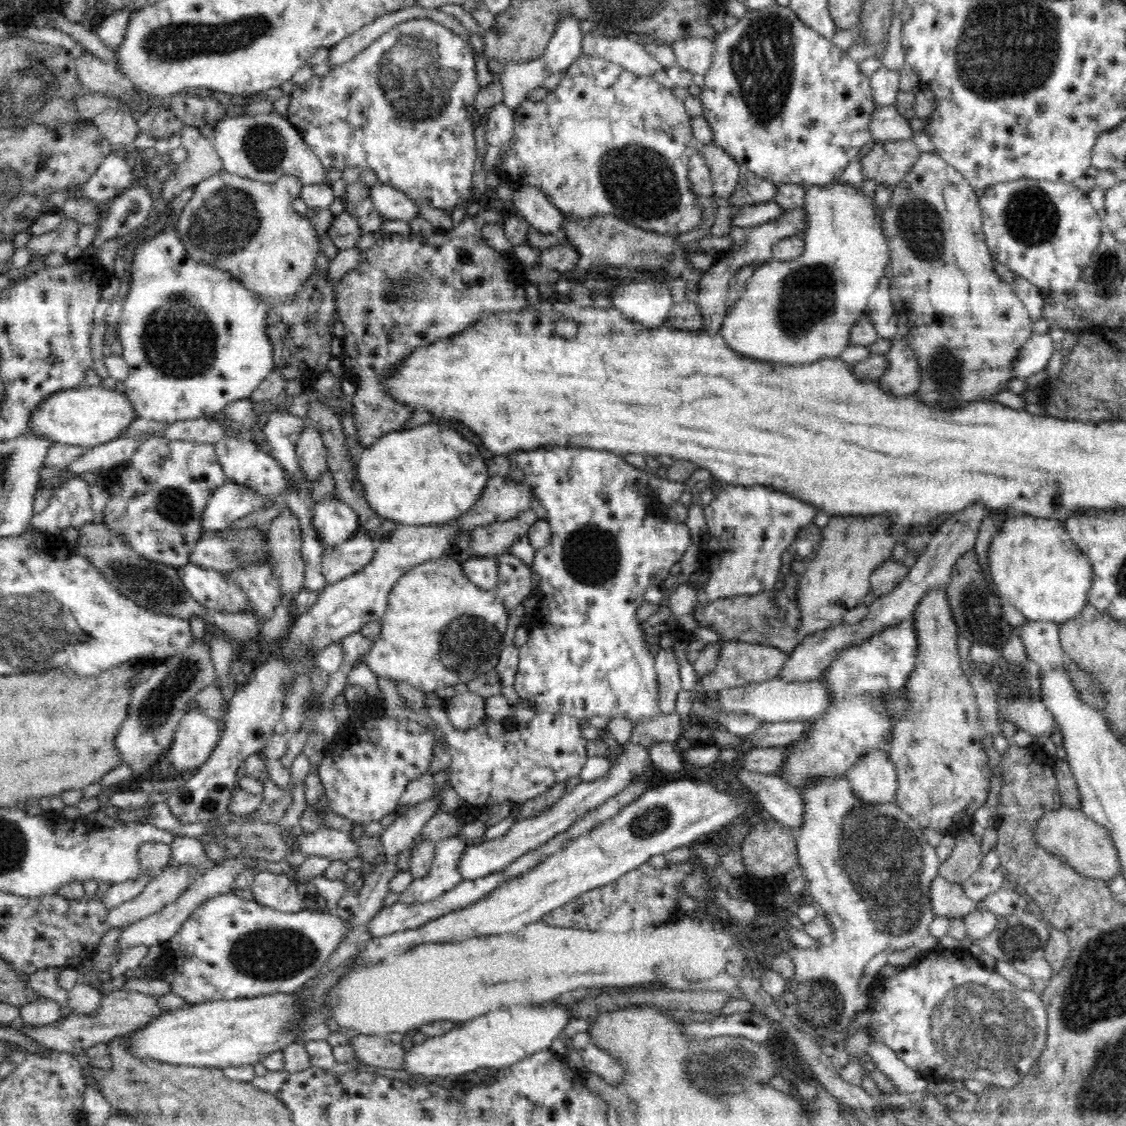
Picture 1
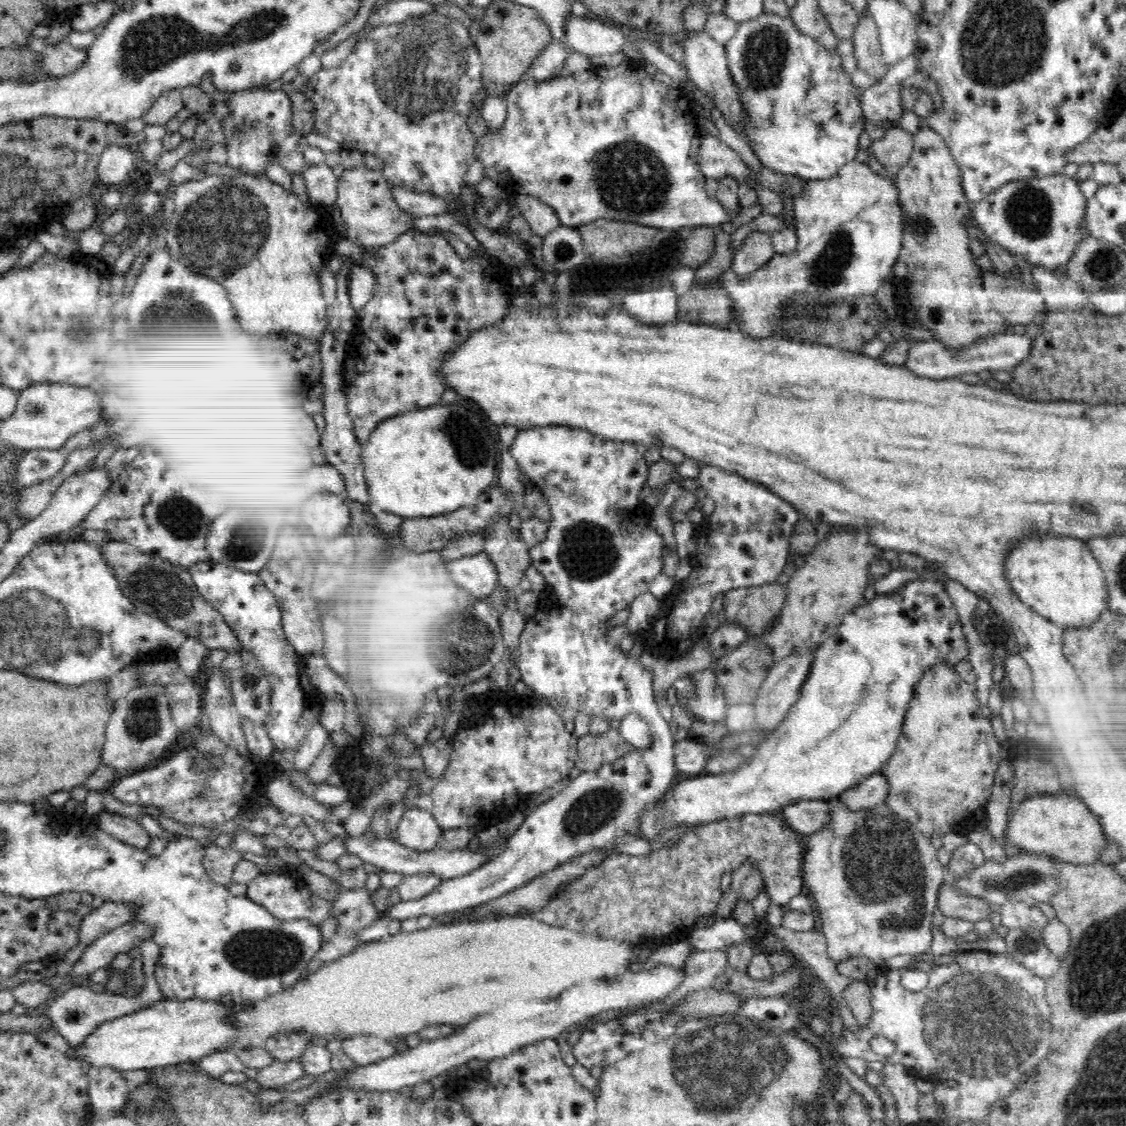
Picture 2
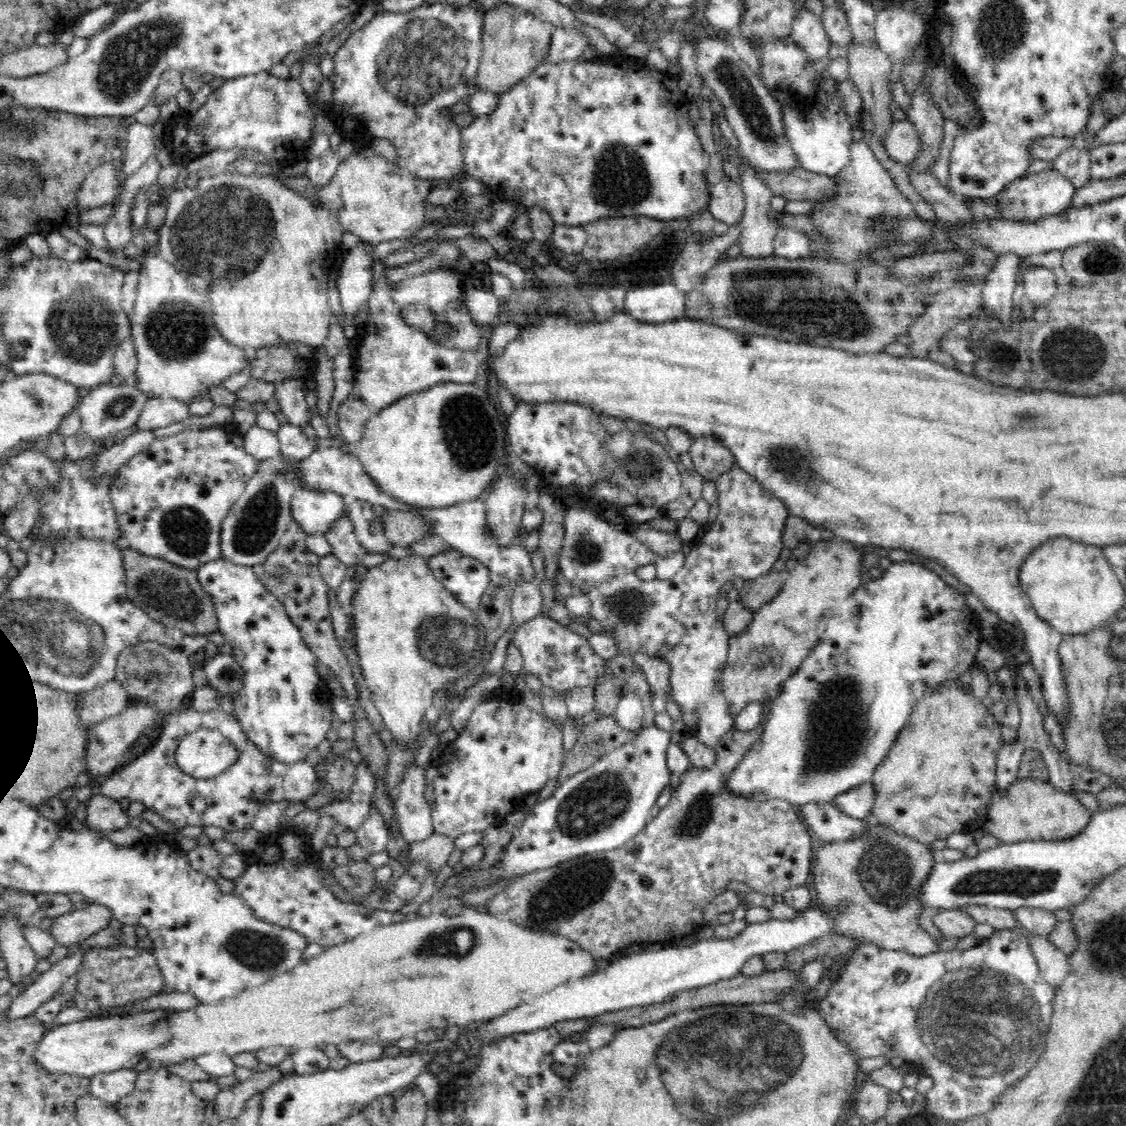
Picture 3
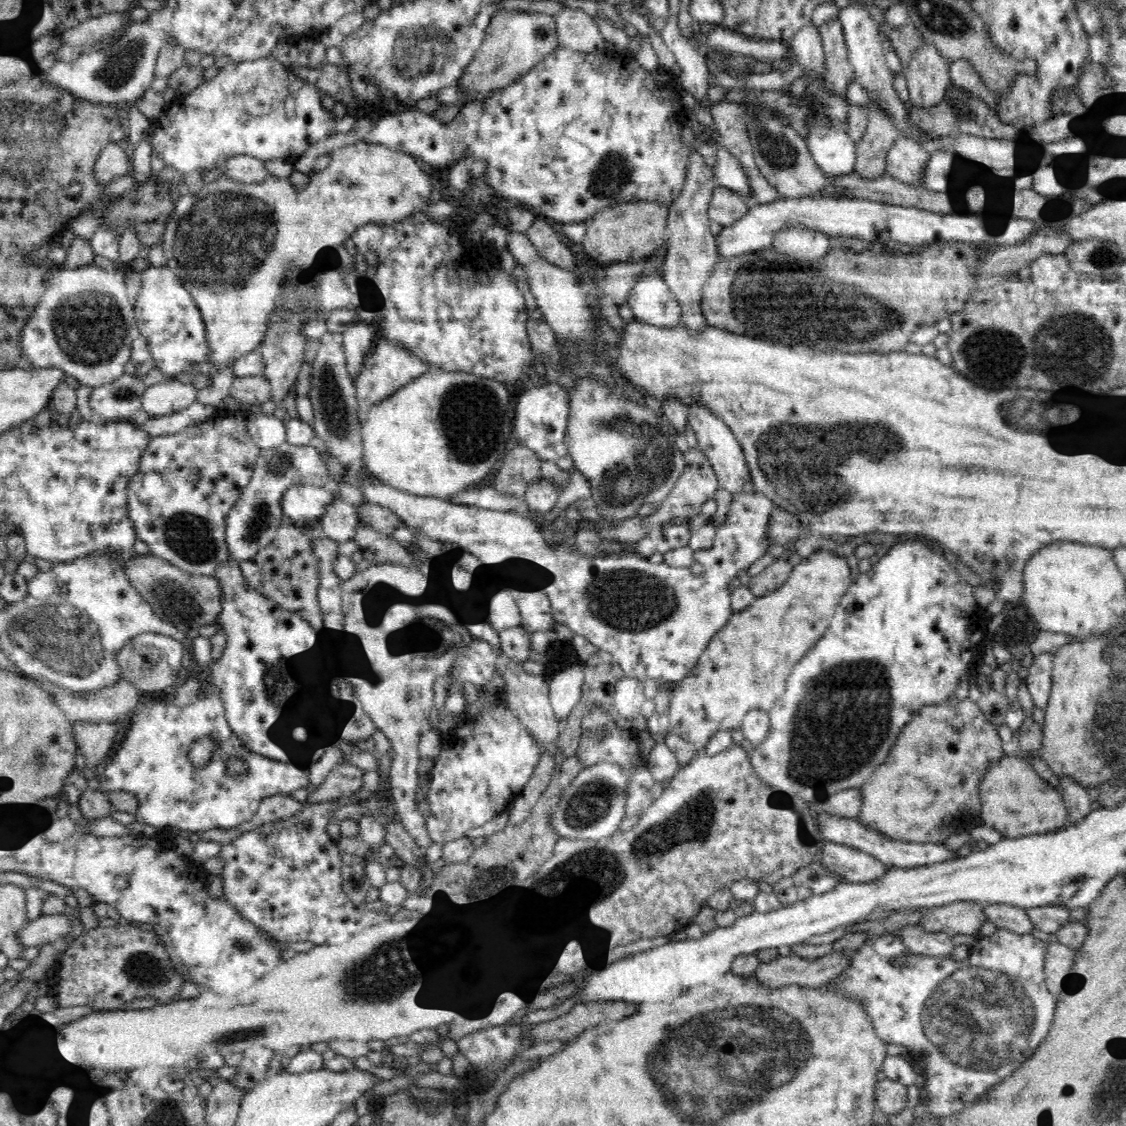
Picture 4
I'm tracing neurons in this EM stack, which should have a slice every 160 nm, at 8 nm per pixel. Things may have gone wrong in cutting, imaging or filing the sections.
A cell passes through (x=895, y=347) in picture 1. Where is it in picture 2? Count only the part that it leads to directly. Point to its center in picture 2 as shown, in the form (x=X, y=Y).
(x=931, y=359)

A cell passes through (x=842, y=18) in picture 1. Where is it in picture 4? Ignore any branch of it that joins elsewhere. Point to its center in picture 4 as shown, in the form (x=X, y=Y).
(x=839, y=72)

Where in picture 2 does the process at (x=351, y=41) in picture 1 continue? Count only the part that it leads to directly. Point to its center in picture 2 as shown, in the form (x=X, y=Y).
(x=397, y=10)

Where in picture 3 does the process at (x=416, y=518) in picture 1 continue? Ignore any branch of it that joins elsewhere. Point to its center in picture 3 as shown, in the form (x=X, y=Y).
(x=443, y=445)

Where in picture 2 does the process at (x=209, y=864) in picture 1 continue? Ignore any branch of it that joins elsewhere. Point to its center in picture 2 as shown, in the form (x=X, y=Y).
(x=217, y=947)

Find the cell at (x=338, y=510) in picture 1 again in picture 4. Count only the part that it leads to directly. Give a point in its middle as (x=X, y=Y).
(x=304, y=505)

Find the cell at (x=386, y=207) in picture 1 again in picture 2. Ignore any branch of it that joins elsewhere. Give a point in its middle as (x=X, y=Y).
(x=414, y=204)

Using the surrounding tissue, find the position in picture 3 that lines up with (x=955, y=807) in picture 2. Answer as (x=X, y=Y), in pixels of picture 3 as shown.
(x=955, y=807)

